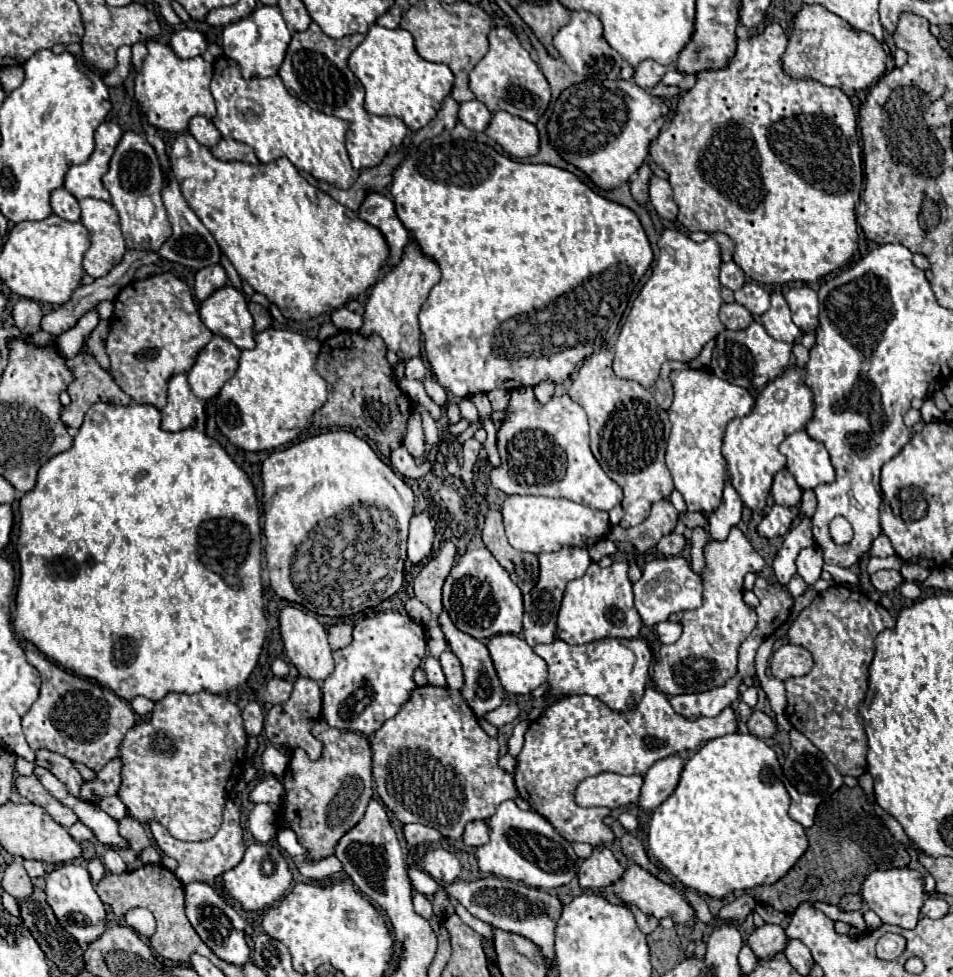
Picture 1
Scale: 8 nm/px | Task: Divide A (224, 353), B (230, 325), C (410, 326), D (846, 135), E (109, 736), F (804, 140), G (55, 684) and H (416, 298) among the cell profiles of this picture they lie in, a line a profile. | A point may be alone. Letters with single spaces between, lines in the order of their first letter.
A
B
C H
D F
E G

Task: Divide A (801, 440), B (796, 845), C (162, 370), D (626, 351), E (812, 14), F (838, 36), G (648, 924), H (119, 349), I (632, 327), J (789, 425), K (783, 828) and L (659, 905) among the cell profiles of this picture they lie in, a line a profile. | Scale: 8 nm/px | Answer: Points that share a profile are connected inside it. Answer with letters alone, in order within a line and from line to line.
A
B K
C H
D I
E F
G
J
L

